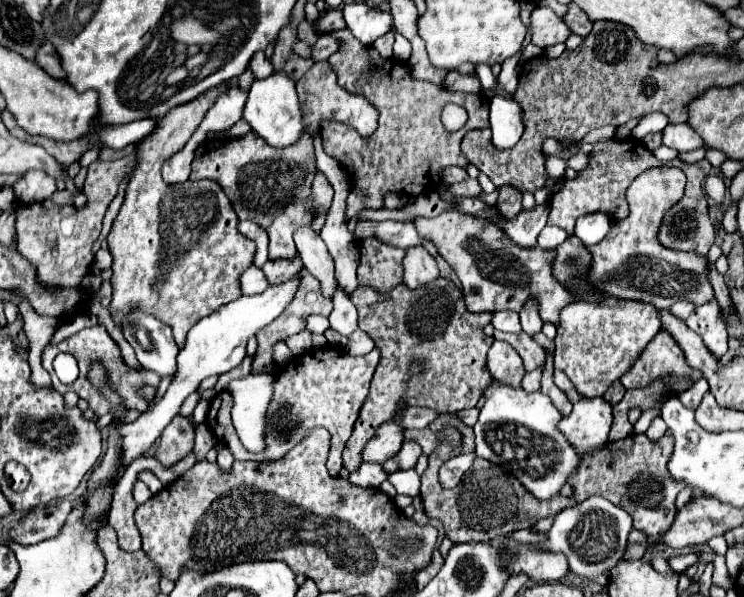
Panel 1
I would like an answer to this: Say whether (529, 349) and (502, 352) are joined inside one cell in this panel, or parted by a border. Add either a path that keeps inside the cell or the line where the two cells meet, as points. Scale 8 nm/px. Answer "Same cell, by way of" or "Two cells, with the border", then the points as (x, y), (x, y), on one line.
Two cells, with the border (495, 340), (505, 341), (506, 343), (512, 345), (512, 347), (514, 347), (516, 351), (518, 351), (520, 357), (522, 358), (525, 372)

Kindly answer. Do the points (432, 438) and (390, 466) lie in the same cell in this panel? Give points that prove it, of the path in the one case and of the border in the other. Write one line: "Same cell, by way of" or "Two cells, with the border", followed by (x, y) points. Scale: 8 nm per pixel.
Two cells, with the border (405, 440), (415, 441), (416, 443), (418, 443), (418, 445), (420, 445), (420, 447), (422, 448), (423, 453)

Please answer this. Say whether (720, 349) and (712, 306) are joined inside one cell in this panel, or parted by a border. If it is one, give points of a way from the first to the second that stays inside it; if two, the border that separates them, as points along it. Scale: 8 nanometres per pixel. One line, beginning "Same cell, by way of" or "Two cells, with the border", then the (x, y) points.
Same cell, by way of (718, 348)

